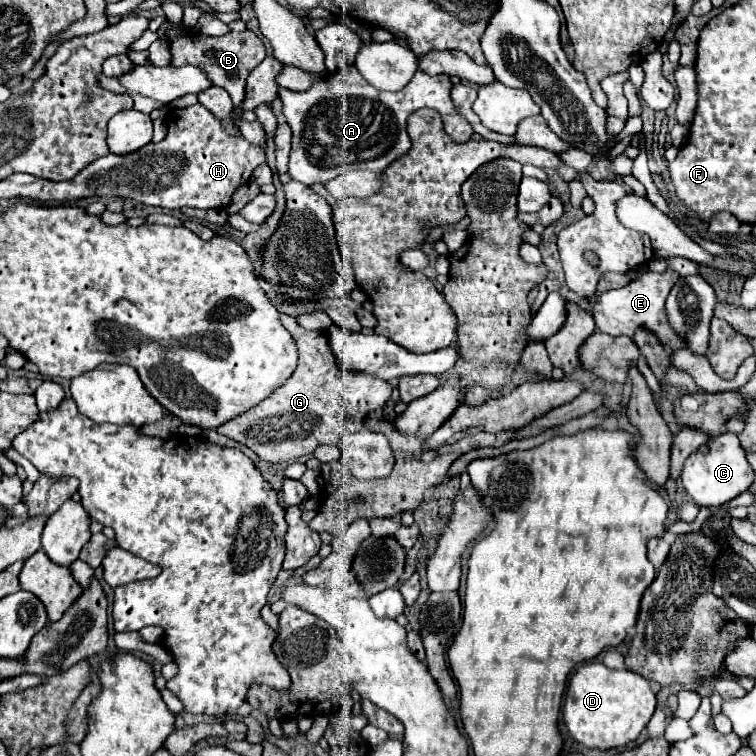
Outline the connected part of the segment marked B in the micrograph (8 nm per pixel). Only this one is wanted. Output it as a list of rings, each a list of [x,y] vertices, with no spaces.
[[[249,28],[243,32],[229,32],[227,36],[219,36],[219,38],[185,30],[183,38],[171,42],[171,54],[173,54],[173,62],[171,62],[173,66],[193,64],[201,68],[215,86],[221,86],[229,92],[235,108],[239,108],[245,100],[247,74],[265,58],[265,46],[259,40],[259,36]]]

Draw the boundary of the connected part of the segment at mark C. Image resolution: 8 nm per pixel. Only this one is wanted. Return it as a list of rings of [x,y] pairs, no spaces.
[[[721,434],[709,438],[709,442],[703,448],[699,448],[687,458],[681,472],[681,482],[697,506],[719,508],[721,504],[745,492],[753,482],[753,474],[755,472],[745,458],[739,438],[735,434]]]

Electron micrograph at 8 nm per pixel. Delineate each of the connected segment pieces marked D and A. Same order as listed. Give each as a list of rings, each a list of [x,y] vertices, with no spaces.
[[[587,662],[581,668],[577,668],[569,680],[567,702],[563,704],[563,722],[565,722],[569,736],[575,742],[579,742],[587,748],[609,750],[609,748],[619,748],[619,746],[633,742],[641,734],[641,730],[647,726],[647,722],[651,720],[655,706],[657,706],[655,692],[651,690],[649,682],[643,676],[639,676],[631,670],[625,670],[625,668],[623,670],[611,670],[611,668],[603,666],[601,662]]]
[[[355,66],[337,70],[337,78],[327,78],[311,86],[307,92],[295,92],[295,102],[283,102],[283,114],[293,130],[293,150],[289,158],[289,176],[307,186],[325,184],[343,170],[375,170],[389,168],[411,148],[407,134],[407,118],[421,108],[433,108],[441,114],[445,132],[455,142],[467,142],[473,130],[461,118],[451,102],[449,76],[429,76],[423,70],[399,92],[383,92],[369,84]]]

